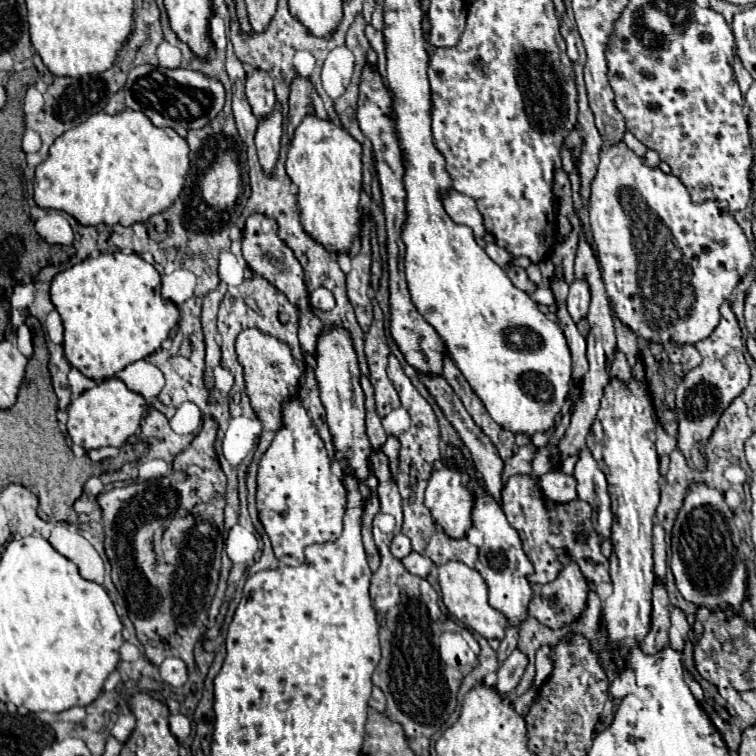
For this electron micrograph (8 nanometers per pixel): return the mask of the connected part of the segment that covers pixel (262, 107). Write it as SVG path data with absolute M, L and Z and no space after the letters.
M254 70L246 78L246 96L252 106L252 112L258 118L268 116L274 110L276 98L274 98L274 88L272 88L272 78L264 70Z

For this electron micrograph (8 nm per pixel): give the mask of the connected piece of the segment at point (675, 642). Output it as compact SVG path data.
M672 608L670 612L670 618L672 618L672 626L670 626L670 646L682 654L682 648L684 648L684 642L688 638L688 632L690 632L690 626L686 622L686 616L682 610L678 608Z

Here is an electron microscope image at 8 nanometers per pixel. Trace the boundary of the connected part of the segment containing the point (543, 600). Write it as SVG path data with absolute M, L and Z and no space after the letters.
M562 556L564 572L554 582L536 588L536 596L530 604L530 614L544 626L558 630L580 618L588 598L588 584L580 574L578 564L568 556Z

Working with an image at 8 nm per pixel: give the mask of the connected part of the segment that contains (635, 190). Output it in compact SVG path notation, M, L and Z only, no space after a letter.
M624 142L602 148L598 174L592 182L590 224L614 316L638 336L660 344L666 340L696 344L708 338L716 328L720 304L730 298L734 286L748 272L752 262L752 252L742 228L732 216L724 216L722 208L724 204L712 200L694 204L676 176L650 170Z

